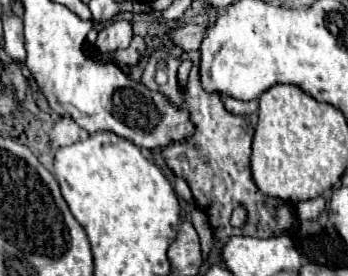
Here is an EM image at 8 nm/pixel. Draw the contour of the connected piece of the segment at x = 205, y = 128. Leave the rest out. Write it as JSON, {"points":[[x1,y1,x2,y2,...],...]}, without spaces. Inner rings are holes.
{"points":[[161,49,151,53,151,57,143,69,143,77,141,77,141,83,147,85,149,89,163,91,163,93,167,93,167,97,171,97,171,101,187,107,191,113,191,121,195,121,195,145,199,145,199,149,197,149,199,155,185,155,185,145,171,145,171,149,163,149,165,163,171,167,175,177,181,177,187,181,195,201,207,213,217,239,223,241,231,235,251,235,251,237,271,237,277,233,291,235,293,225,295,225,293,207,283,199,275,199,275,197,271,199,271,197,263,195,251,179,249,157,251,157,251,141,253,141,255,131,253,131,249,119,243,115,229,113,223,107,219,93,207,93,201,87,201,79,199,79,201,55,199,55,199,51,191,51,187,55,193,61,193,69,191,69,191,75,189,75,183,91,181,91,181,85,177,79,177,67,181,65,181,59,173,59,169,53,165,53],[161,59,167,63,169,81,165,85,157,85,157,81,155,81,157,61,161,61],[237,205,243,205,247,209,247,223,239,229,229,225,229,217]]}

